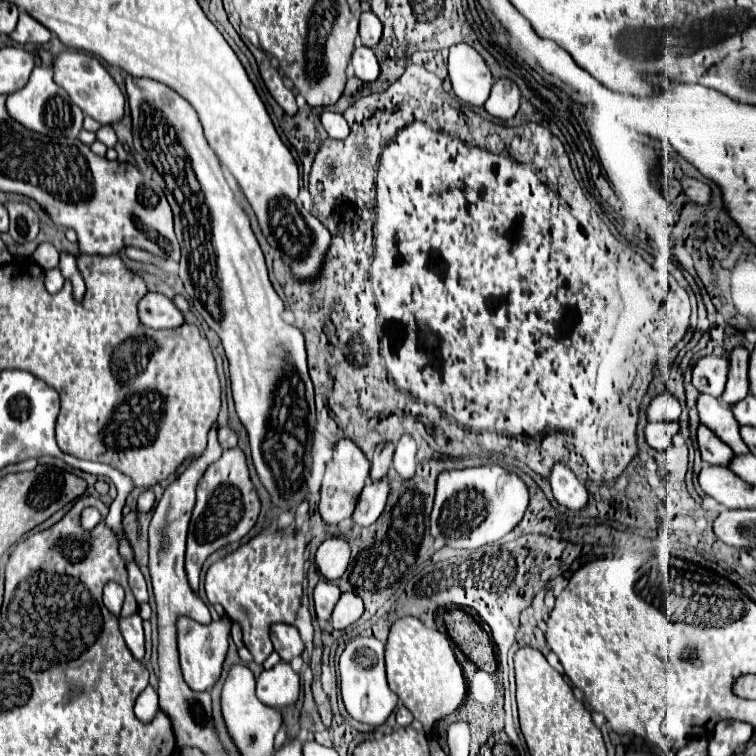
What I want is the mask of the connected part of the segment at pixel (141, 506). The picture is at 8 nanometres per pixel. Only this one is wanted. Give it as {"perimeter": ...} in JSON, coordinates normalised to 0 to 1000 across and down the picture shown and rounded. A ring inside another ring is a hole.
{"perimeter":[[[200,647],[193,648],[185,653],[183,659],[183,677],[198,677],[205,665],[205,655]]]}

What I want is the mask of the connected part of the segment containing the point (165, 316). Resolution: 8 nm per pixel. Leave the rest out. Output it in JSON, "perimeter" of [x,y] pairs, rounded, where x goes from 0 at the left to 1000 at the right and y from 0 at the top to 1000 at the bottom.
{"perimeter":[[[196,386],[185,397],[183,418],[196,434],[233,434],[243,429],[241,413],[230,405],[230,399],[209,386]]]}

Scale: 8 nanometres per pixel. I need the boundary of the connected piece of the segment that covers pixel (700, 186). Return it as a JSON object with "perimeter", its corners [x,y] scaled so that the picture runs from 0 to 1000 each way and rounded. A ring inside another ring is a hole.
{"perimeter":[[[907,235],[905,238],[905,249],[907,249],[907,257],[913,265],[918,265],[921,270],[937,270],[939,267],[939,259],[942,259],[942,251],[934,241],[926,241],[921,235]]]}

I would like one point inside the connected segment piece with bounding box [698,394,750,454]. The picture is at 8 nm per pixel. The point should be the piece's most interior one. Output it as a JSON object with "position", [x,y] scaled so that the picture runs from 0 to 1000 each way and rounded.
{"position":[950,553]}

